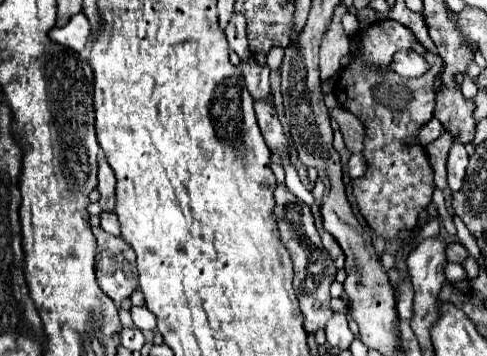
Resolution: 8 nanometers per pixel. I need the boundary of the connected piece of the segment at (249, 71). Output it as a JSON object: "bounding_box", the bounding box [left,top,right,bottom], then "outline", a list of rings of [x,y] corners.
{"bounding_box":[241,57,273,105],"outline":[[[253,57],[247,63],[241,63],[243,77],[247,83],[247,89],[255,101],[265,101],[273,105],[273,93],[269,85],[269,67],[267,65],[257,65]]]}

